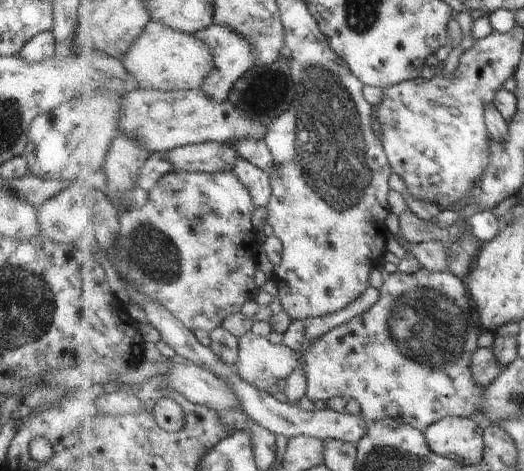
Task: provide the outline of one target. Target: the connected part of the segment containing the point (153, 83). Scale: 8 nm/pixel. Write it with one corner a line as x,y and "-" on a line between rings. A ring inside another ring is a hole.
156,21
146,25
121,61
140,88
164,92
199,90
213,67
213,56
207,44
193,34
175,31

